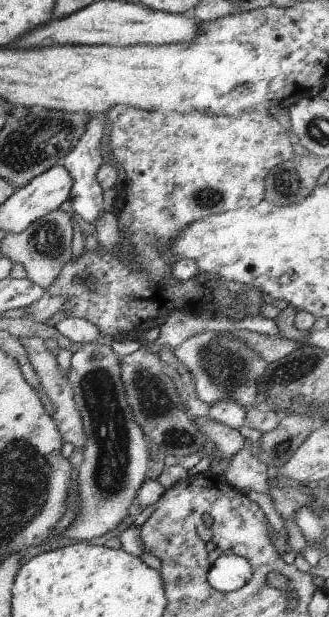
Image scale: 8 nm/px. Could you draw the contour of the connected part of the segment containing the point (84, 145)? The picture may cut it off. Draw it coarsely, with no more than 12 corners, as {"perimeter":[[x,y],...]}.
{"perimeter":[[91,117],[63,165],[74,180],[71,206],[85,222],[105,212],[96,179],[107,137]]}

